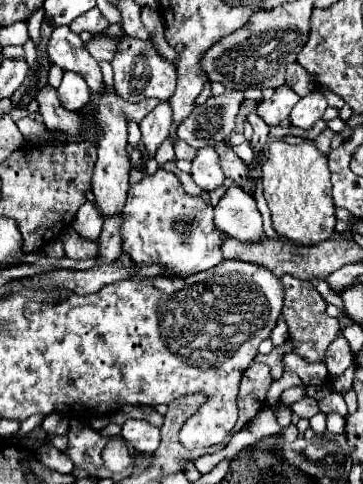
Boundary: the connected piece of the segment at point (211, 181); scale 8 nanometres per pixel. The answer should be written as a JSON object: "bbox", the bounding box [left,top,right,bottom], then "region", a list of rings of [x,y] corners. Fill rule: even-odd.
{"bbox":[191,147,225,191],"region":[[[205,147],[205,149],[197,151],[197,155],[193,159],[191,175],[193,175],[195,183],[205,191],[211,191],[223,183],[225,175],[221,173],[217,153],[213,153],[213,147]]]}

